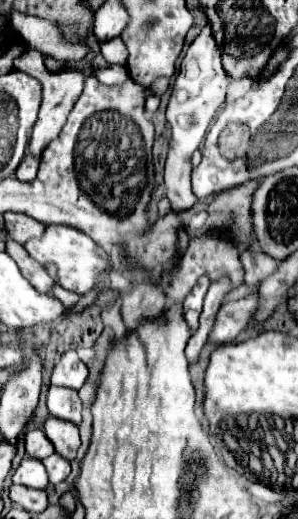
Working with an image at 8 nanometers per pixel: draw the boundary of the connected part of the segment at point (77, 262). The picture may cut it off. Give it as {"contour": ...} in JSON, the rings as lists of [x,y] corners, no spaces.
{"contour":[[[49,225],[45,235],[39,239],[27,241],[25,249],[41,265],[45,265],[49,261],[55,263],[57,275],[59,275],[59,285],[63,289],[75,291],[75,293],[87,293],[99,281],[99,275],[109,265],[107,253],[101,247],[97,247],[97,243],[93,239],[89,239],[83,231],[77,231],[75,227],[65,227],[65,225]]]}

